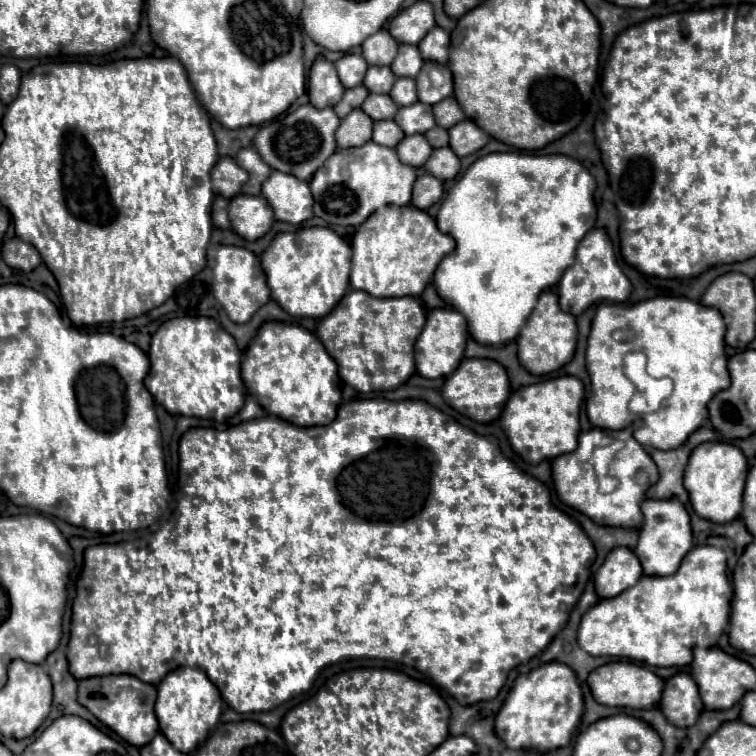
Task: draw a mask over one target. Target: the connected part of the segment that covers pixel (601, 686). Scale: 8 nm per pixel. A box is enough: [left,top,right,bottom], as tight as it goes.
[588,661,664,709]

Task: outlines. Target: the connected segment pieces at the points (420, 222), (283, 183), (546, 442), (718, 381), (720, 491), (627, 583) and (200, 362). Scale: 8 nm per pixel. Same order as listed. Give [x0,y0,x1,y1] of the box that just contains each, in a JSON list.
[[350,205,454,297],[262,171,312,225],[500,375,585,463],[586,297,730,449],[684,443,748,523],[596,547,642,597],[144,317,244,421]]

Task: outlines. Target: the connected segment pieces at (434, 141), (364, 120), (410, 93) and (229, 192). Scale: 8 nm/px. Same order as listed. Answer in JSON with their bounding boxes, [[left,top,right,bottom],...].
[[426,125,448,147],[336,109,374,147],[390,77,418,105],[212,157,248,199]]

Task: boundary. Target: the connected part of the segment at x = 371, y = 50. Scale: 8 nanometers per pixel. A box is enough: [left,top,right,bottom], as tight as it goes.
[362,29,398,65]

